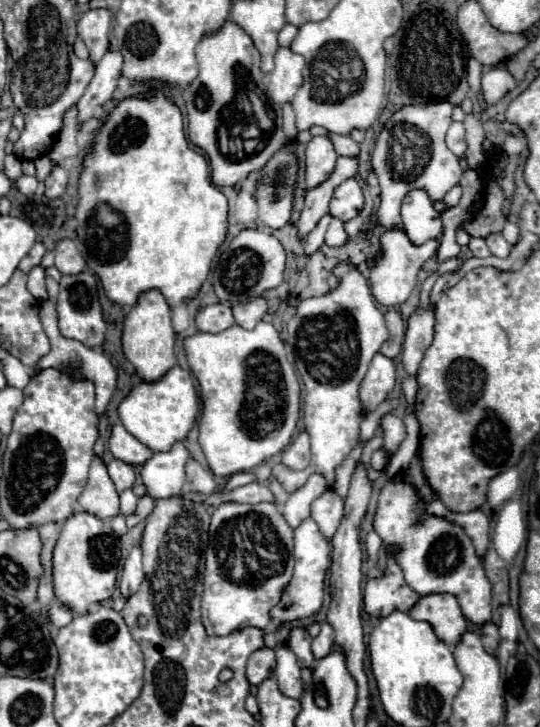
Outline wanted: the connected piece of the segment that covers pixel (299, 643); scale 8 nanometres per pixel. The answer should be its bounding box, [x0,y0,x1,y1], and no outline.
[288,627,314,669]

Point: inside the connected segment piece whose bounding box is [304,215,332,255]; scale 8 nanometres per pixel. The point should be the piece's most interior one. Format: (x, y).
(316, 240)

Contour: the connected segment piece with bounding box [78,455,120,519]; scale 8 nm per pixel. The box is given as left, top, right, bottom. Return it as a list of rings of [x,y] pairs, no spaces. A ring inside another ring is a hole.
[[[94,455],[94,461],[90,465],[90,475],[84,485],[84,491],[78,497],[78,503],[82,505],[84,511],[94,513],[100,519],[110,519],[118,515],[120,509],[118,493],[106,471],[106,465],[98,455]]]

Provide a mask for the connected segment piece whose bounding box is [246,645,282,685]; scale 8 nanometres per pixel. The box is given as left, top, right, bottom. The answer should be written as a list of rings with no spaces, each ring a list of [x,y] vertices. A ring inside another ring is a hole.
[[[278,645],[274,649],[264,647],[264,649],[258,649],[258,653],[252,653],[252,655],[250,655],[250,661],[248,661],[248,667],[246,667],[246,677],[248,677],[248,681],[250,681],[252,685],[260,685],[264,679],[268,679],[268,677],[272,675],[272,671],[274,671],[274,667],[276,667],[275,652],[278,647],[282,647],[282,645]]]

